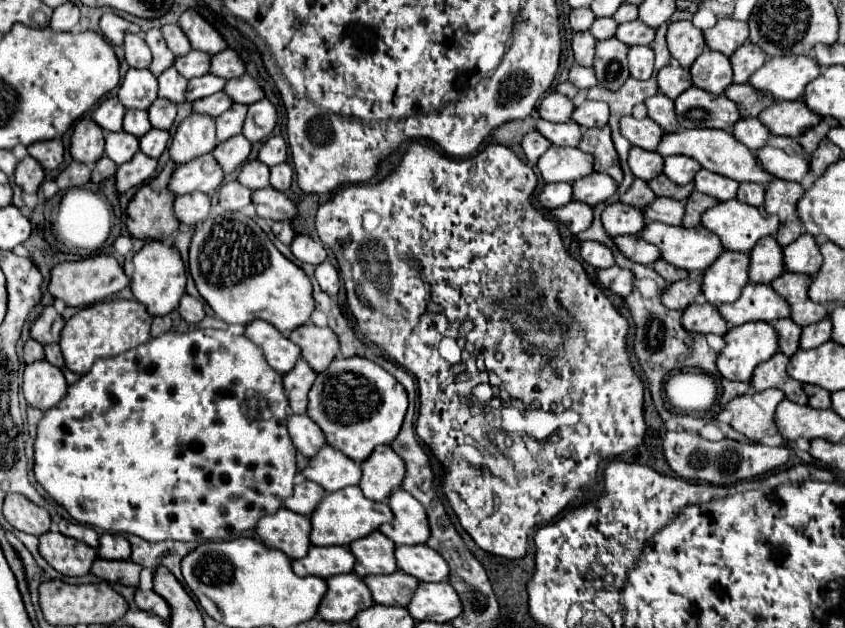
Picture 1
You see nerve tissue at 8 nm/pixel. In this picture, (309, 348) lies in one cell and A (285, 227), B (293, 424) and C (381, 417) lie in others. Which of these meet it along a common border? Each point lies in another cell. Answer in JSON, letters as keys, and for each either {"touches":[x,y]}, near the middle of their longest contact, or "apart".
{"A":"apart","B":"apart","C":{"touches":[328,365]}}

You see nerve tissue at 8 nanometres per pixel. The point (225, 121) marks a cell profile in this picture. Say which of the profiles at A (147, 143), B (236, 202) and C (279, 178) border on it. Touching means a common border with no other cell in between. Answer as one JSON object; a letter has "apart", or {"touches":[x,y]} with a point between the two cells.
{"A":"apart","B":"apart","C":"apart"}

